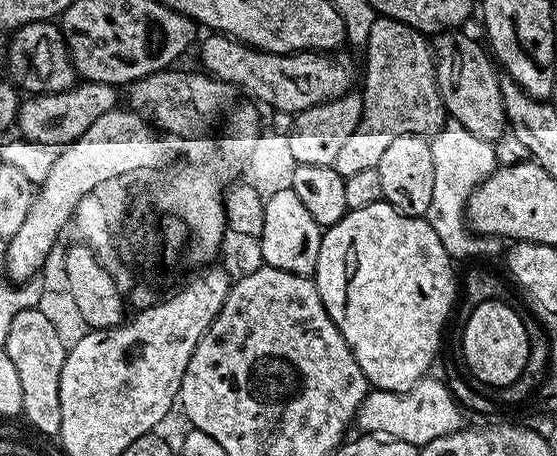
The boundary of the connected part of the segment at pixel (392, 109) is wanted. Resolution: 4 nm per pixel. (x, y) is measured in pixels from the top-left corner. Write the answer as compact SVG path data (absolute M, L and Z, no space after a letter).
M378 16L372 22L367 42L366 81L360 87L362 117L340 149L332 166L341 176L378 167L380 154L395 138L404 134L429 137L444 123L442 99L438 93L436 57L431 41L412 26L396 18Z

